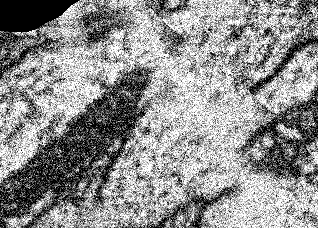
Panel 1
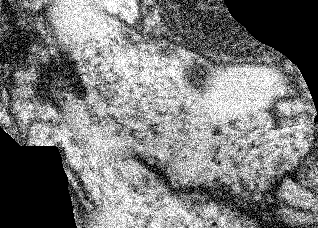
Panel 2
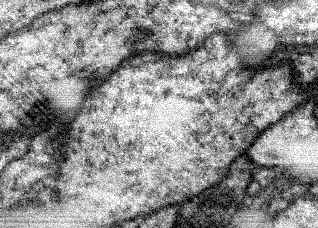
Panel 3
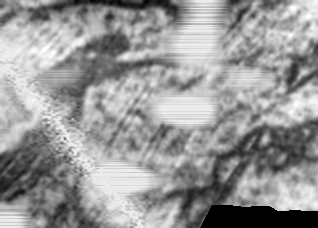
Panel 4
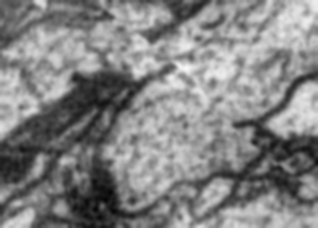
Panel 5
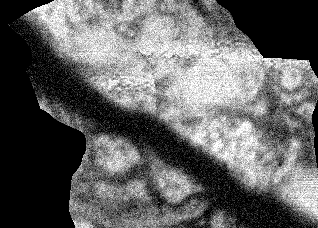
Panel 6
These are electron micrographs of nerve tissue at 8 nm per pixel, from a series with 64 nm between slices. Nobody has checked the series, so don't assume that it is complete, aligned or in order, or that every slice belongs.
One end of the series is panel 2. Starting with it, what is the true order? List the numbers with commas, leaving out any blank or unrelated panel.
2, 3, 6, 4, 1, 5

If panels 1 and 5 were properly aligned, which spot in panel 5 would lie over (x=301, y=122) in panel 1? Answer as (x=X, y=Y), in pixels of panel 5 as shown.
(x=304, y=157)

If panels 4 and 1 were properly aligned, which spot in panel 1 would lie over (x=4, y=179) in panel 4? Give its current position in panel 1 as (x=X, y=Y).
(x=19, y=200)

